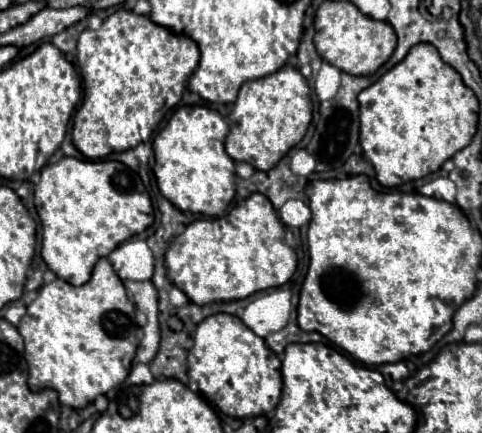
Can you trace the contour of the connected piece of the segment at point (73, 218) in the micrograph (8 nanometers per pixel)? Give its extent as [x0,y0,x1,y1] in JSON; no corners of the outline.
[35,157,153,285]

